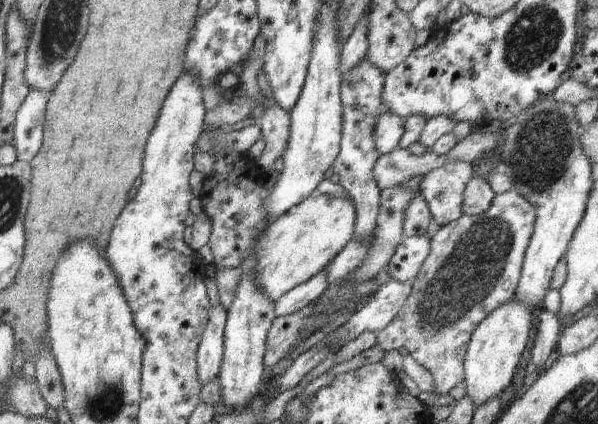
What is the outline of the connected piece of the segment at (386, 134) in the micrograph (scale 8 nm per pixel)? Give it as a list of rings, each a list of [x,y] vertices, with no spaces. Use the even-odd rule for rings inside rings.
[[[391,111],[381,113],[375,119],[372,139],[379,155],[389,154],[399,148],[406,119]]]

